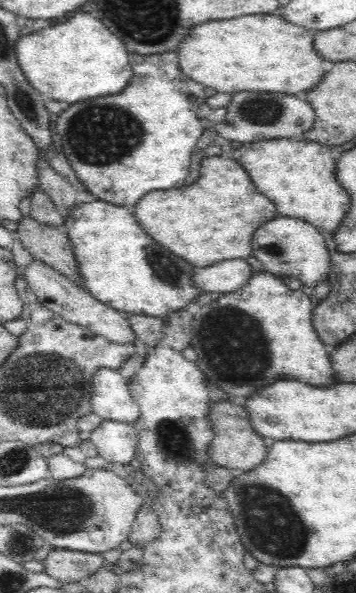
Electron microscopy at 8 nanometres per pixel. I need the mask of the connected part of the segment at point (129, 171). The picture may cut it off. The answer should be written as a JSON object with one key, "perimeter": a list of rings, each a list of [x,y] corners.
{"perimeter":[[[166,51],[162,53],[153,53],[152,55],[138,55],[137,53],[128,53],[130,67],[132,68],[132,77],[126,85],[126,89],[122,89],[122,93],[116,95],[108,95],[108,97],[94,97],[90,101],[76,101],[69,105],[66,111],[60,113],[58,121],[56,121],[56,133],[60,135],[62,142],[61,151],[70,167],[76,172],[76,179],[82,182],[85,190],[92,193],[98,200],[104,201],[110,205],[134,208],[138,201],[142,200],[143,195],[158,189],[173,189],[184,185],[184,181],[188,179],[190,173],[190,157],[192,157],[192,149],[196,147],[198,137],[202,135],[203,128],[200,124],[200,118],[197,116],[197,111],[200,106],[204,105],[206,101],[205,86],[199,84],[197,81],[186,78],[178,69],[178,52]]]}

